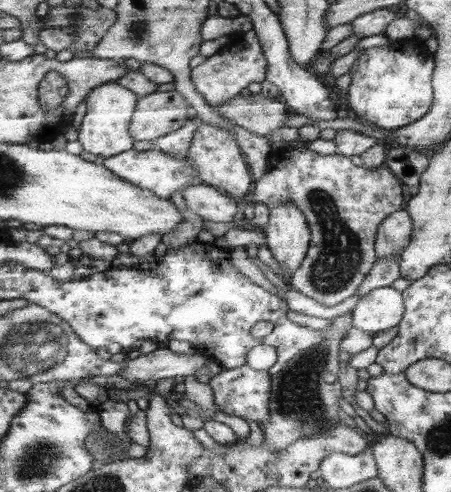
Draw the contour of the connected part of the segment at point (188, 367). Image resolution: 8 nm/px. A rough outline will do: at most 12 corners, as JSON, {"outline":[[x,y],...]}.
{"outline":[[168,347],[123,362],[129,380],[193,376],[211,359]]}

